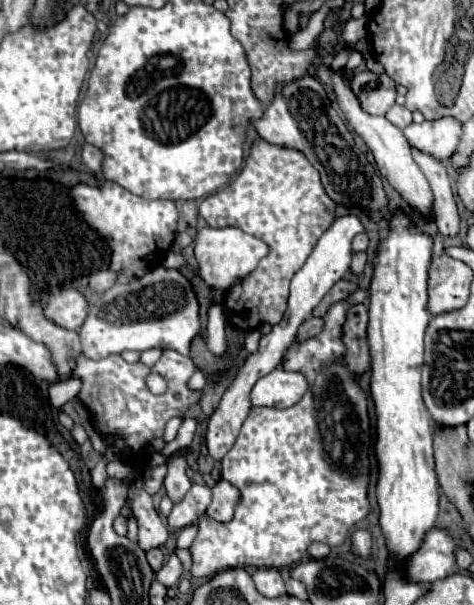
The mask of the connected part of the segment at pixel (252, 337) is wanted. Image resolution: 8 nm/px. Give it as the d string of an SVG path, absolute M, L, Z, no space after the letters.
M252 329L252 331L244 333L244 347L246 347L248 353L254 353L258 349L258 341L260 341L260 331L258 329Z

